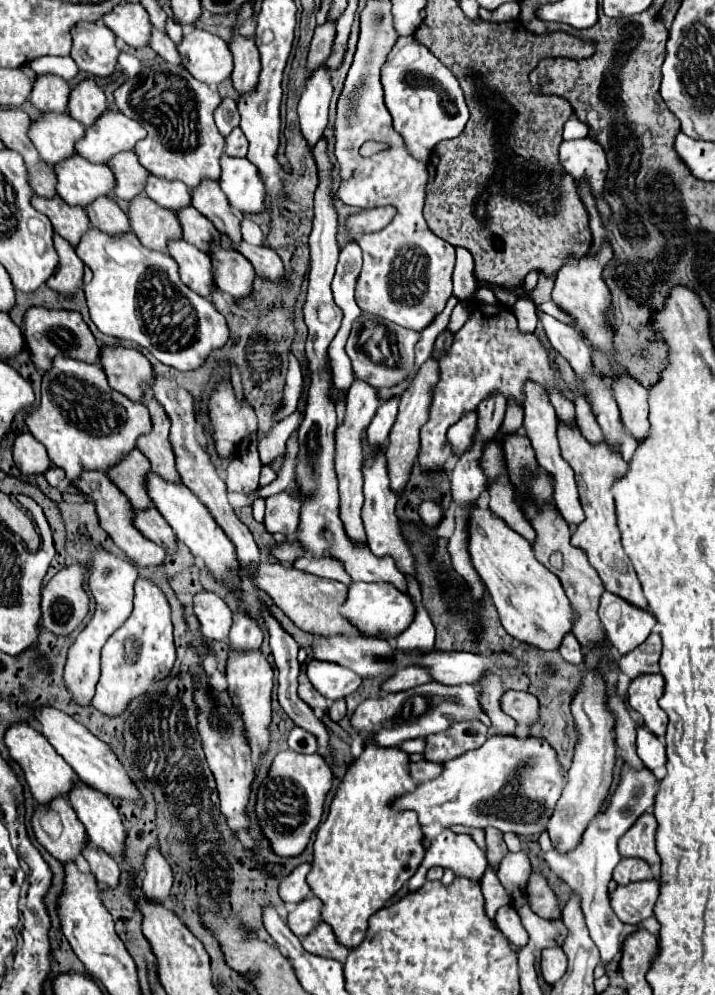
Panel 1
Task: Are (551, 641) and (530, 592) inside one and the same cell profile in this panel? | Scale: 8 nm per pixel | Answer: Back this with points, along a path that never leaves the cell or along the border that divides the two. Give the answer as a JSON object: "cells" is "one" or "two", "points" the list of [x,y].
{"cells":"one","points":[[555,630]]}

